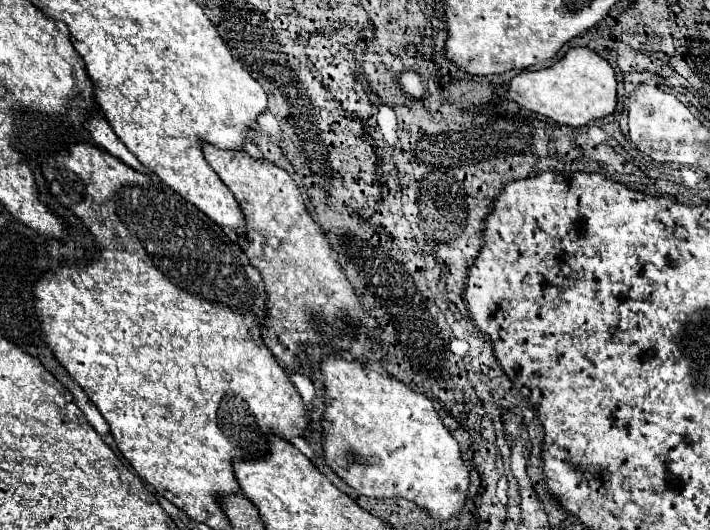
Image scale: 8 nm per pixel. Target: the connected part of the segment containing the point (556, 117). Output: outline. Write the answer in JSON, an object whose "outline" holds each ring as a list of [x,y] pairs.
{"outline":[[[572,47],[552,67],[516,75],[510,83],[510,97],[524,109],[550,117],[556,123],[586,127],[616,111],[616,75],[598,53],[586,47]]]}

